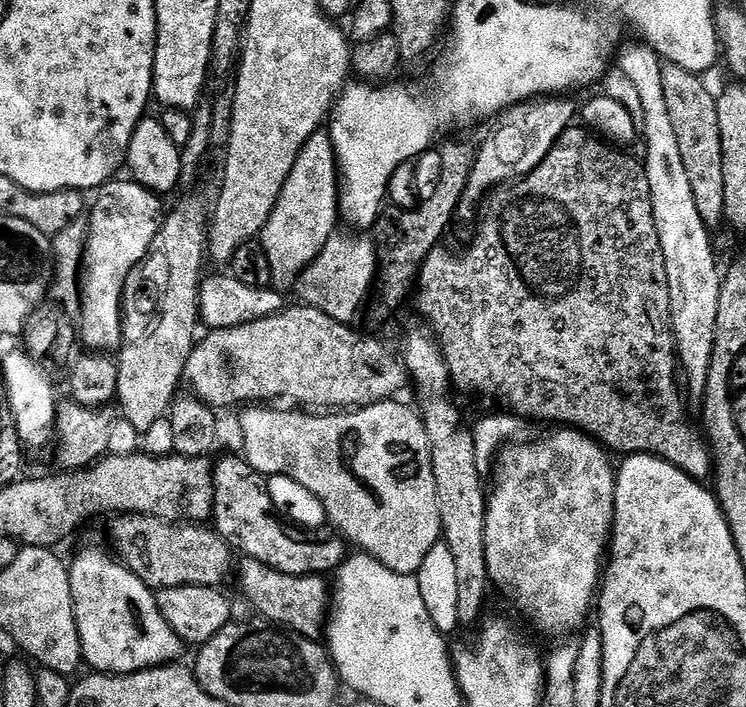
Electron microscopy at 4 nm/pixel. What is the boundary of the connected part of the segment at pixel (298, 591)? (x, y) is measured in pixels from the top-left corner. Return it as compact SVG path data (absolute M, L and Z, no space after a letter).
M244 558L241 561L241 564L240 561L238 564L240 588L248 595L249 602L260 611L257 613L263 619L302 634L307 640L319 641L325 635L332 607L333 589L324 576L291 576L257 560Z

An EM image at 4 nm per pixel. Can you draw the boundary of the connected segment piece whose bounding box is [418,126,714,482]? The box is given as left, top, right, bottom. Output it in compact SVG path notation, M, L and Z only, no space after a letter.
M573 126L565 130L550 154L546 154L538 170L495 189L487 197L478 220L480 229L465 252L451 252L447 246L441 246L424 259L418 277L420 312L428 319L425 320L427 327L432 329L436 341L444 351L444 361L457 389L477 392L480 396L493 396L508 407L505 409L529 421L549 420L556 424L552 426L575 426L613 453L616 451L619 454L661 456L666 462L681 468L690 478L704 482L714 472L712 454L708 451L708 442L703 431L697 425L696 428L692 425L692 420L684 409L685 397L682 395L681 385L680 388L676 385L678 357L670 314L670 286L666 278L666 258L662 258L662 242L658 238L658 226L654 222L650 182L646 178L643 163L637 157L635 160L627 154L627 151L605 143L583 127Z

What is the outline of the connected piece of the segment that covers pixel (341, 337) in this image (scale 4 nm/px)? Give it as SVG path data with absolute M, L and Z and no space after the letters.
M299 306L285 307L284 311L233 328L214 328L193 347L186 362L184 380L191 395L214 410L232 408L235 404L248 406L253 402L293 400L293 405L307 406L312 410L355 410L369 404L399 397L404 387L409 387L410 377L404 369L403 359L396 356L380 340L372 336L359 336L355 327L322 314L322 310Z

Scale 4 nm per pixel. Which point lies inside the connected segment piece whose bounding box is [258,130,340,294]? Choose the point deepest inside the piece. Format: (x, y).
(304, 218)

